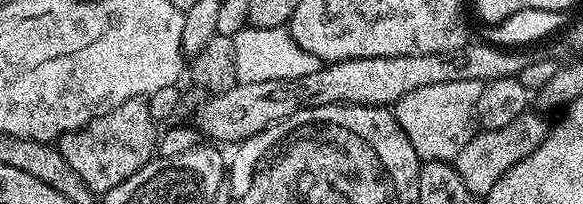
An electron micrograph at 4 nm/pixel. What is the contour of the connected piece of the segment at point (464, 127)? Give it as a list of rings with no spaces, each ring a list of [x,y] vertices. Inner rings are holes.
[[[482,81],[471,82],[439,82],[439,86],[423,86],[419,90],[411,90],[395,105],[395,115],[403,134],[411,142],[415,154],[422,161],[448,160],[456,161],[459,150],[467,146],[469,139],[475,135],[475,117],[477,115],[477,103],[481,93]]]

